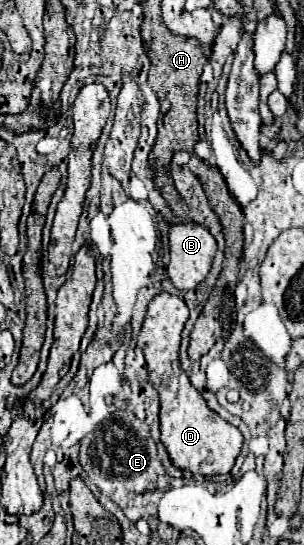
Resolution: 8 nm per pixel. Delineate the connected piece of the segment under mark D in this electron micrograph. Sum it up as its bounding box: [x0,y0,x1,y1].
[138,293,244,475]

